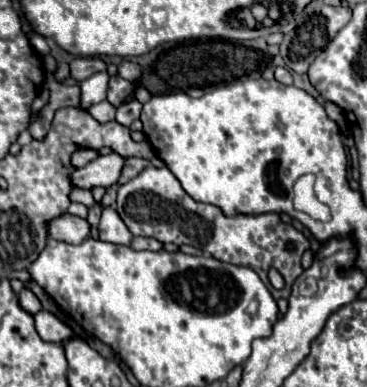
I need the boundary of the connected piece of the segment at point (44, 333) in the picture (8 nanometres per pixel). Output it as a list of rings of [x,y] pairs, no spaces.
[[[41,311],[35,315],[35,327],[37,327],[39,337],[47,343],[65,343],[71,337],[75,337],[71,327],[67,327],[63,321],[59,321],[49,311]]]

